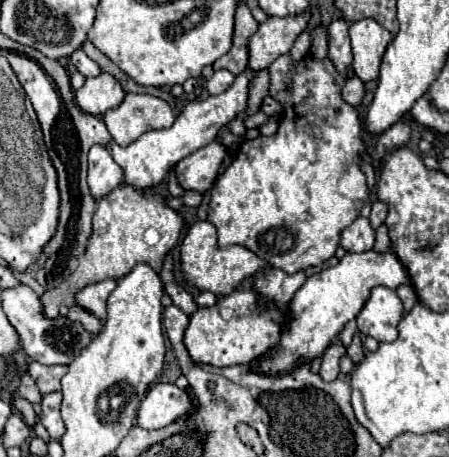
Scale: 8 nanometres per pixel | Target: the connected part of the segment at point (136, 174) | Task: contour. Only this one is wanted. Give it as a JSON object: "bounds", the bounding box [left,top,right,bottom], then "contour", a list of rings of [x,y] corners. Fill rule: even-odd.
{"bounds":[110,67,256,189],"contour":[[[246,67],[246,71],[236,77],[234,85],[228,91],[224,91],[220,95],[212,95],[206,101],[190,101],[182,109],[182,113],[176,117],[172,127],[148,131],[124,149],[120,145],[116,145],[114,141],[110,141],[112,157],[124,169],[124,181],[136,189],[150,189],[152,185],[160,183],[164,179],[164,175],[170,171],[170,167],[174,167],[180,159],[184,159],[186,155],[194,153],[196,149],[212,143],[222,125],[234,121],[240,113],[246,111],[248,89],[250,89],[250,83],[254,81],[254,77],[256,77],[256,71]]]}

